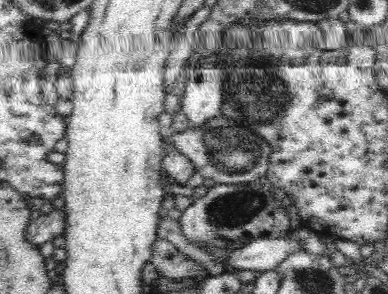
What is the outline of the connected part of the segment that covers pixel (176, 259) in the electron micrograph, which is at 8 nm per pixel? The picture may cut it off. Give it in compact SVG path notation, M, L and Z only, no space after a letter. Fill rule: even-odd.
M156 239L150 246L150 262L156 267L158 274L167 276L167 278L205 274L204 268L200 264L189 259L166 240Z

